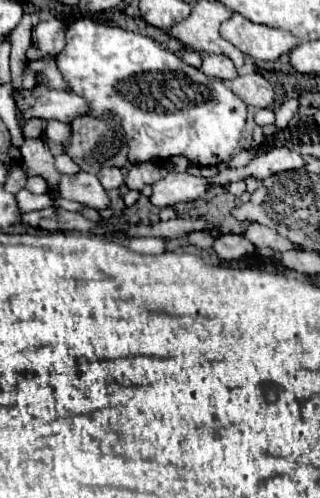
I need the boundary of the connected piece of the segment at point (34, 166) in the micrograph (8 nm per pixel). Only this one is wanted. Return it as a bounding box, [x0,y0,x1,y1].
[19,138,57,188]

